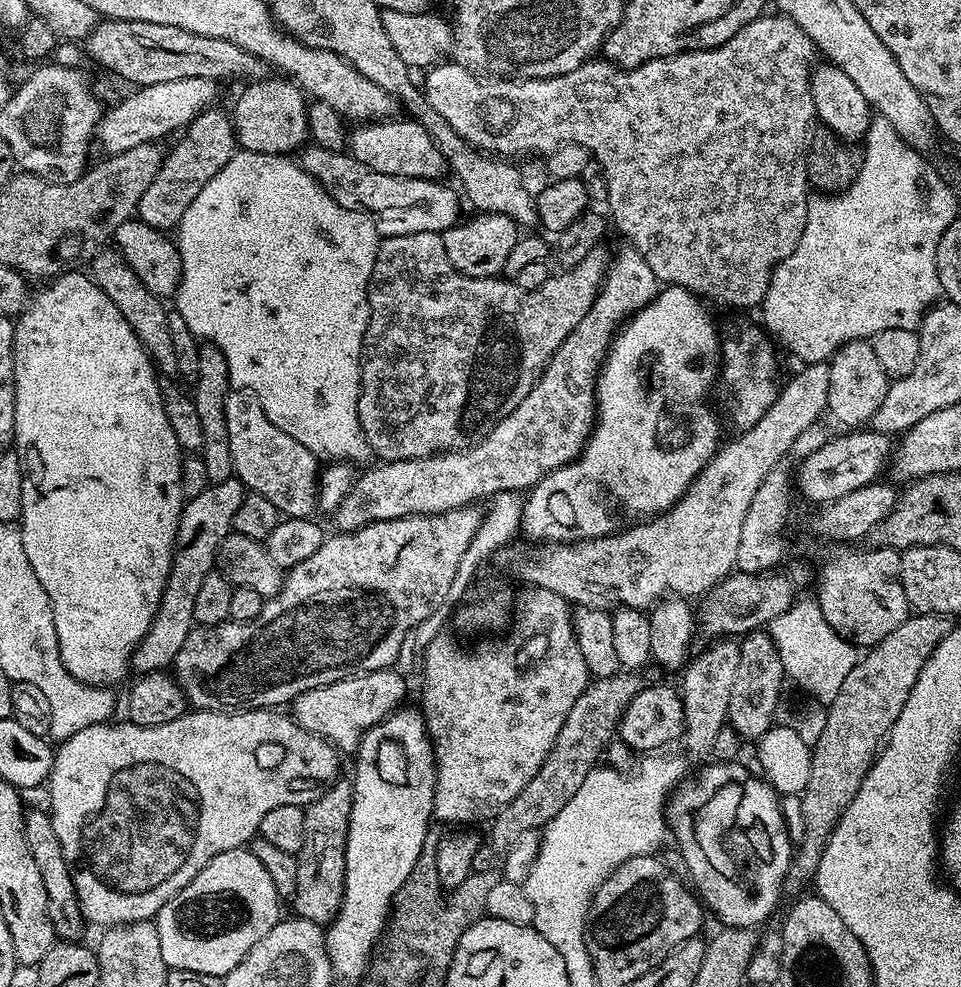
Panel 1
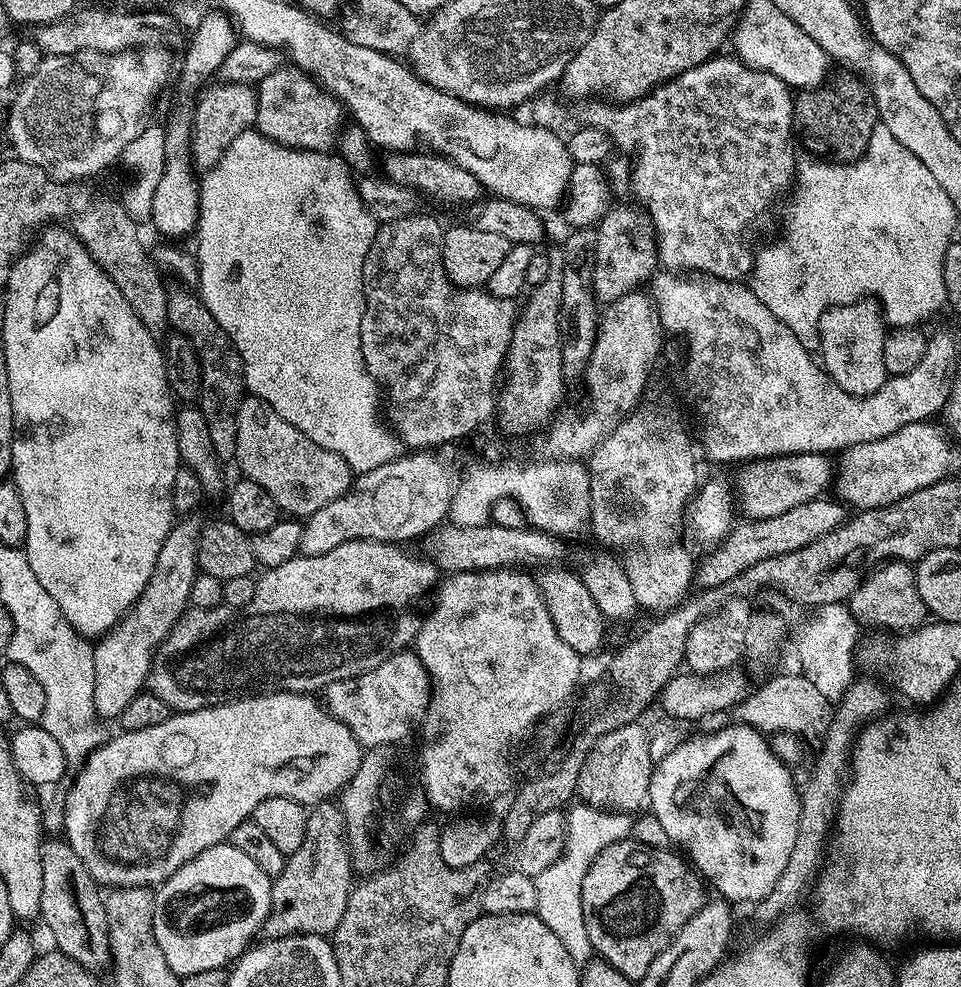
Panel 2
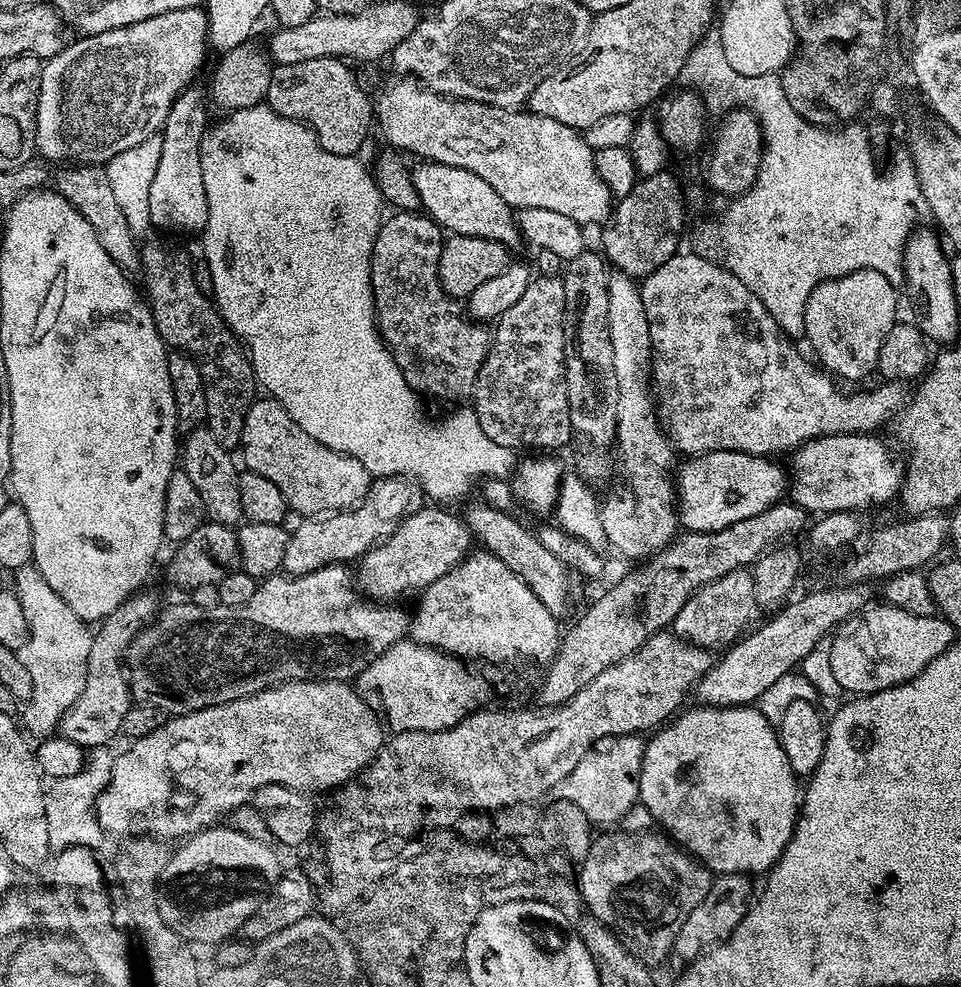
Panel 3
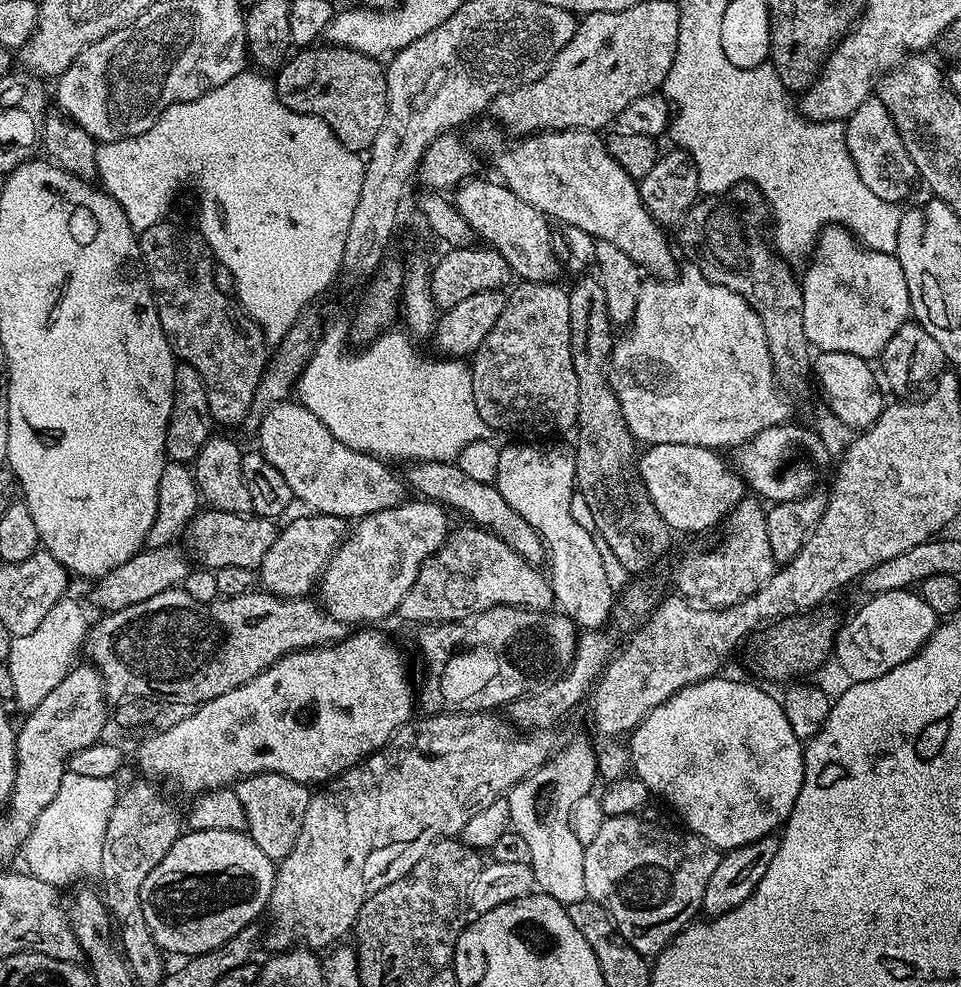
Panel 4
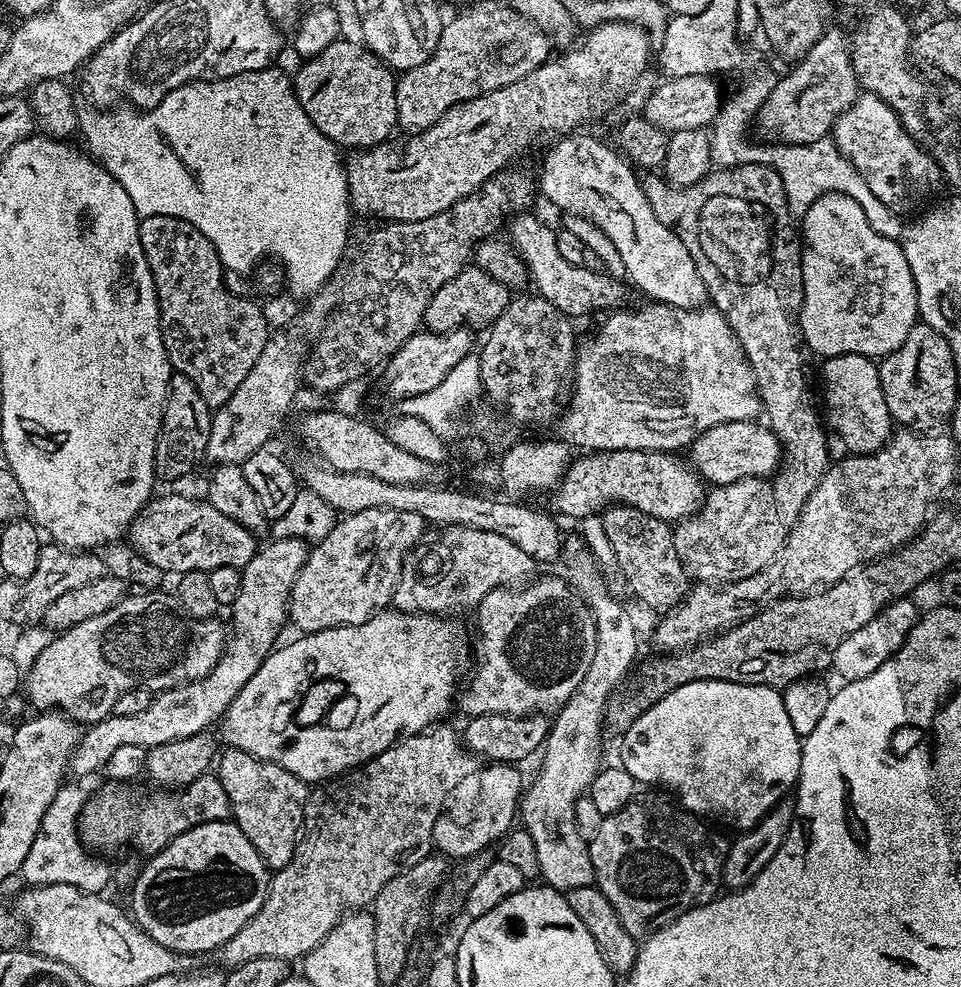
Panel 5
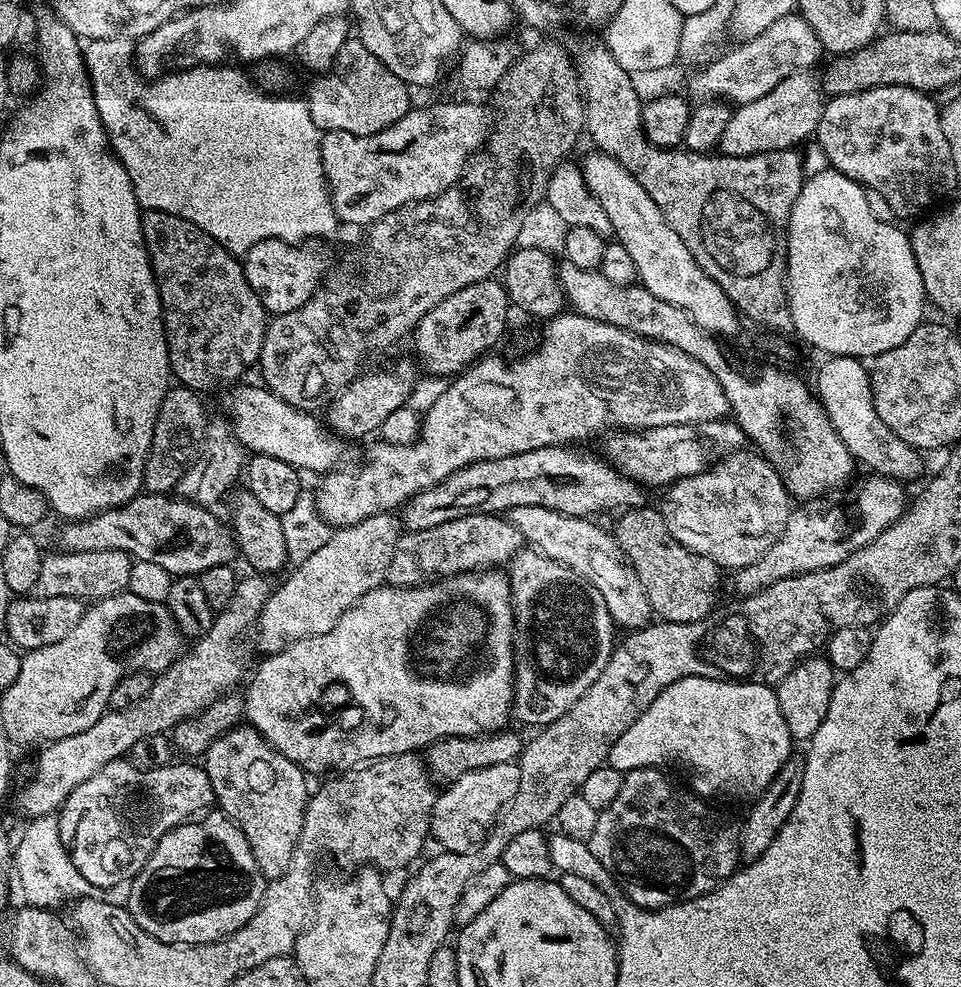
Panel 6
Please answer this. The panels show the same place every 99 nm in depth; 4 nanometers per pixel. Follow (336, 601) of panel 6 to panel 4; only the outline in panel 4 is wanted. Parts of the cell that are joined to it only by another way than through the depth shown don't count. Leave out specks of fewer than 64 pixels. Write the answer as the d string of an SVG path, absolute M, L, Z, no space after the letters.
M413 498L403 504L394 506L390 510L372 512L369 516L361 516L355 521L356 528L347 533L344 541L328 561L319 581L319 603L324 611L346 626L372 626L375 620L384 620L388 615L395 613L400 607L402 598L406 598L406 590L414 586L414 578L418 578L418 570L432 555L443 546L448 539L450 525L449 513L438 503L428 499Z

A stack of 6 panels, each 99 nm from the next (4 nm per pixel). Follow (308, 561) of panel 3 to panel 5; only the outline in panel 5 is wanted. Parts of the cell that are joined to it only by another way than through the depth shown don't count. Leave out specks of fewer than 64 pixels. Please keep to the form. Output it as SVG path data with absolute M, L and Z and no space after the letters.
M294 537L272 538L269 541L265 548L263 545L254 554L254 558L250 558L250 562L246 562L246 566L240 569L242 586L238 589L238 598L234 598L234 602L230 605L232 628L230 624L230 631L224 641L224 652L218 658L214 670L210 670L210 674L206 674L206 678L201 680L195 680L182 686L174 686L165 692L155 693L150 706L146 706L146 710L142 710L139 714L111 715L102 722L87 725L83 729L78 746L72 751L71 775L73 773L76 776L88 776L91 772L99 773L104 767L106 758L110 758L110 754L114 754L114 750L119 750L122 746L142 746L147 750L154 746L162 746L162 742L174 742L182 738L190 738L199 732L209 731L213 727L211 724L215 720L217 723L223 717L230 702L242 690L242 686L246 686L246 682L250 682L250 678L254 678L258 666L262 666L264 659L277 647L278 641L281 639L281 637L279 638L280 627L288 620L288 599L292 593L292 587L302 570L302 566L308 561L310 548L305 541Z

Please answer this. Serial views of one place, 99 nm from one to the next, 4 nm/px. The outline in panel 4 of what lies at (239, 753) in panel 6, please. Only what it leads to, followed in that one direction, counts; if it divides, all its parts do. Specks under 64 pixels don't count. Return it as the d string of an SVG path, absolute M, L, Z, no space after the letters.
M253 772L251 776L237 780L234 787L242 801L242 810L246 810L246 831L258 850L273 862L287 858L302 830L302 818L310 795L309 785L294 782L277 772Z

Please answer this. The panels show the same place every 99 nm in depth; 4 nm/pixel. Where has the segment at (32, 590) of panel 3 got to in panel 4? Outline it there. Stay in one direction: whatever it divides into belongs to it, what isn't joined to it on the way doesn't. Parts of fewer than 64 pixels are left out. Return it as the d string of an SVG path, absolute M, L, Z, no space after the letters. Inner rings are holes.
M65 598L52 607L42 622L38 622L38 630L34 630L34 634L11 637L12 648L7 665L10 679L14 681L14 704L21 708L21 713L33 712L38 702L42 702L42 698L46 698L46 694L50 694L50 690L54 690L54 686L58 686L58 682L72 671L78 660L76 655L81 655L89 627L90 619L83 606L76 600ZM36 652L40 656L36 656Z

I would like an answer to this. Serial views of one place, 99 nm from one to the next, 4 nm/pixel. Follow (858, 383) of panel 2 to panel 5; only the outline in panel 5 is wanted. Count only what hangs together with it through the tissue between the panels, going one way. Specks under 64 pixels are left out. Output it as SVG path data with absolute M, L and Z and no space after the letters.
M828 192L822 198L814 201L806 210L806 214L802 218L802 244L802 255L798 260L804 283L804 301L801 303L800 326L804 334L804 341L811 351L817 357L820 355L820 358L841 356L842 354L883 358L894 350L898 350L898 346L902 346L902 342L906 342L906 334L910 334L910 330L918 323L918 298L914 286L914 274L910 274L910 264L906 262L906 254L900 248L899 239L891 240L885 236L880 236L878 230L874 230L874 226L870 226L862 206L858 206L858 202L854 202L854 198L850 198L841 192Z

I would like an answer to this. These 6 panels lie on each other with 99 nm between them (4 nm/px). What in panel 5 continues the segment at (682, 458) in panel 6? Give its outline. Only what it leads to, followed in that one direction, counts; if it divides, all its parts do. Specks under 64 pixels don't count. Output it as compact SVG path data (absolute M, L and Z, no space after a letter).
M756 420L722 422L693 440L686 456L709 485L729 484L747 476L771 477L781 462L781 441L767 423Z

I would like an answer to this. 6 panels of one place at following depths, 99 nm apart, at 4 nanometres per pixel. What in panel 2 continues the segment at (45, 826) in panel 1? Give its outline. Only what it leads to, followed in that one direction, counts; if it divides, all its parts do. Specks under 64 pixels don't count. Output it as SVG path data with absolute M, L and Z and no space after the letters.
M63 838L48 839L45 839L40 845L40 853L42 854L42 898L40 899L39 919L44 920L45 926L52 931L52 936L56 939L55 947L59 951L65 952L70 958L74 958L74 962L78 962L83 968L89 970L107 969L112 951L108 945L108 919L104 909L105 897L100 896L100 892L102 893L101 885L97 884L90 874L90 870L86 870L82 858L78 858L78 854L74 854L74 850L69 846L67 840Z

